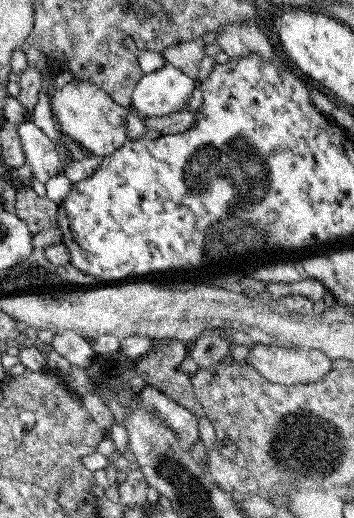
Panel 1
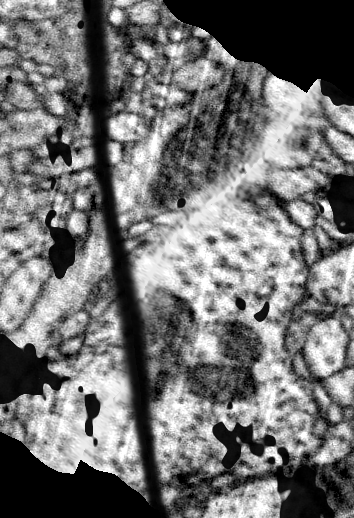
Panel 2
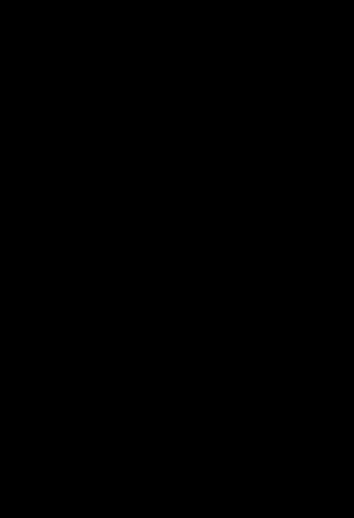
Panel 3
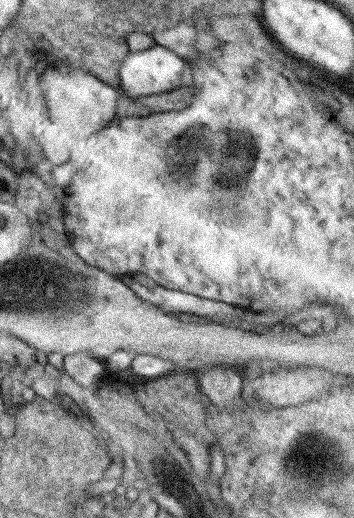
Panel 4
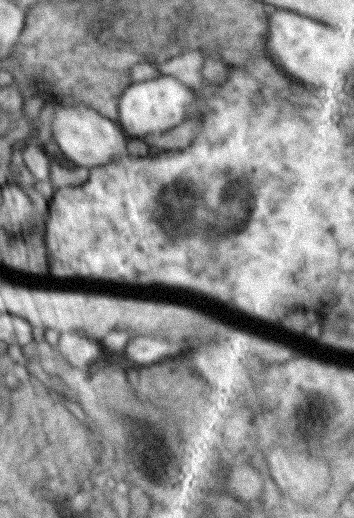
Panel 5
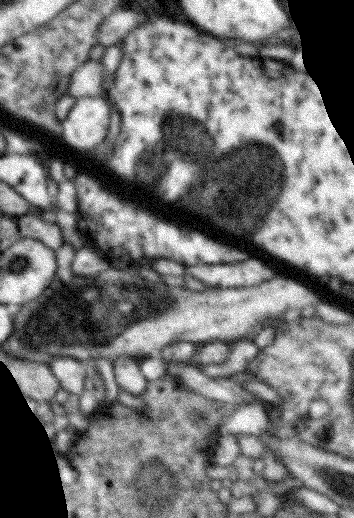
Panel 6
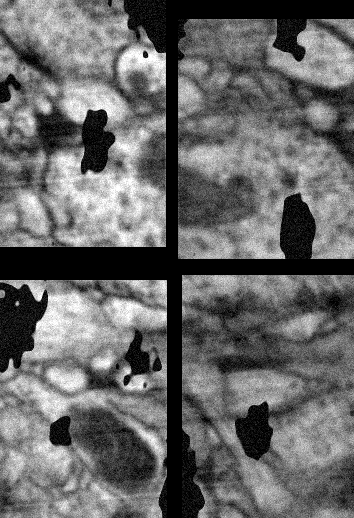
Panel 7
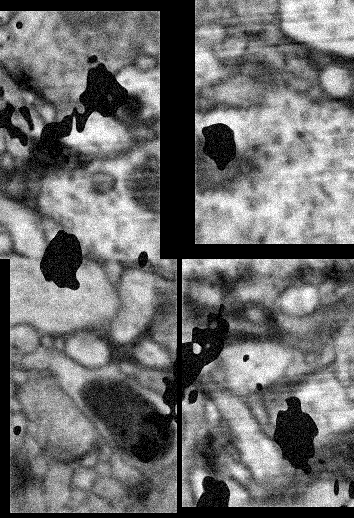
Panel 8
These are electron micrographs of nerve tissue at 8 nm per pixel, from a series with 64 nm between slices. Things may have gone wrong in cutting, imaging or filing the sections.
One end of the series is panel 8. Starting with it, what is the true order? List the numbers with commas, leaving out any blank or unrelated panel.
8, 7, 5, 4, 1, 2, 6

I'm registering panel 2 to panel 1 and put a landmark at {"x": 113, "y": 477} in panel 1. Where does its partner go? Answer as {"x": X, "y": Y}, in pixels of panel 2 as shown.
{"x": 41, "y": 76}

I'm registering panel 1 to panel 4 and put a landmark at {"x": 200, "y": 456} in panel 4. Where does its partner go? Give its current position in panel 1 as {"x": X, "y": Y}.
{"x": 189, "y": 432}

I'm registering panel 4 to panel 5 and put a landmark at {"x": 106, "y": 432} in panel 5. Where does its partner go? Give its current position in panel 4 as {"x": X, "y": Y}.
{"x": 114, "y": 442}

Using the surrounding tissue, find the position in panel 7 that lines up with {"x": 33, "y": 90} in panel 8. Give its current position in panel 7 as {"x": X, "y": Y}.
{"x": 39, "y": 66}

